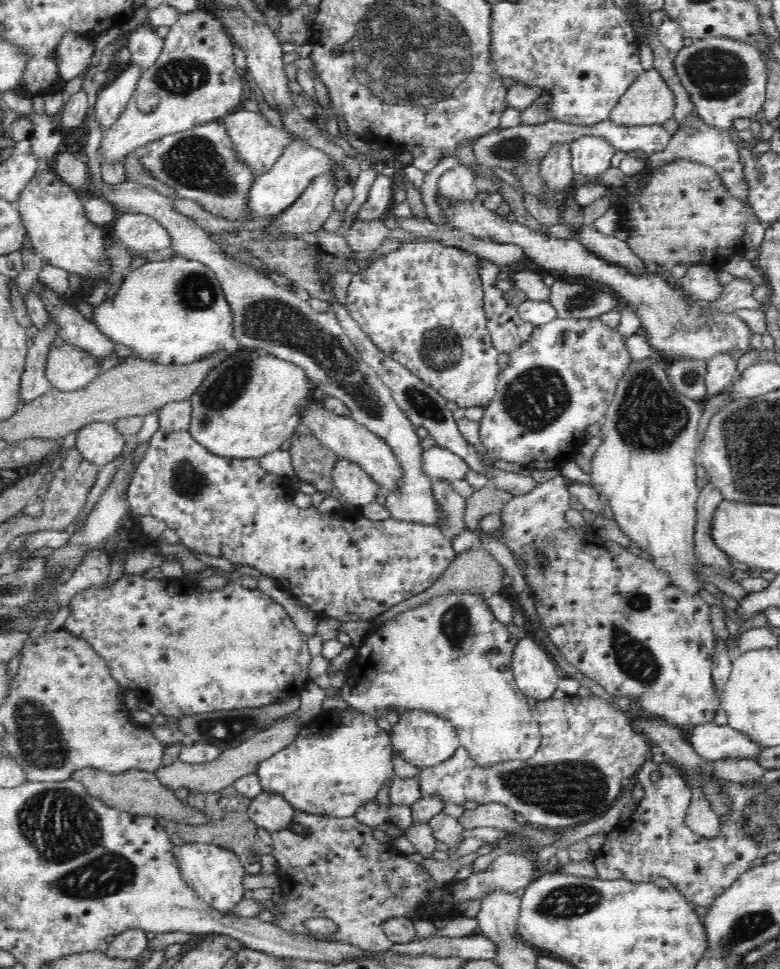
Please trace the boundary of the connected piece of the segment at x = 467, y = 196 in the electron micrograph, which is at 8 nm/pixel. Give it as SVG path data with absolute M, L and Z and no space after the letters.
M466 165L453 166L439 178L437 190L442 197L453 201L474 201L477 199L476 175Z

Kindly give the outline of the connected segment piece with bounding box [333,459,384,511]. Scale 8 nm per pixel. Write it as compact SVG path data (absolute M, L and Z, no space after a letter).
M339 459L333 473L334 486L340 490L341 500L355 504L356 511L376 500L384 491L381 484L374 482L371 476L355 463Z

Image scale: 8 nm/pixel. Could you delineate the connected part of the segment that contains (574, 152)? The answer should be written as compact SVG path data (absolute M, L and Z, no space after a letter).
M582 137L571 144L571 165L576 181L583 182L588 177L597 177L612 168L610 160L616 149L602 137Z

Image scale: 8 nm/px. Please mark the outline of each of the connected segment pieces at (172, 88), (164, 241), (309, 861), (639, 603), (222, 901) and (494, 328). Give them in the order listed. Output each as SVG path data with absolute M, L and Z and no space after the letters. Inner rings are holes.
M196 10L181 14L170 26L170 31L164 38L163 50L158 61L143 71L138 86L126 104L126 108L122 110L120 118L103 133L97 150L101 160L124 162L125 157L138 146L144 146L169 134L193 129L195 126L202 126L212 121L219 122L225 116L239 110L246 99L246 78L242 69L238 70L238 66L234 64L234 45L233 38L227 33L223 22L212 12ZM152 92L158 95L158 105L150 112L140 111L136 103L137 97L140 93Z
M142 213L121 214L114 221L114 235L128 248L152 252L171 246L171 236L153 216Z
M296 810L292 821L302 826L302 832L276 830L271 832L272 854L276 859L275 874L280 880L281 900L271 910L274 925L291 934L310 936L304 922L328 918L337 924L336 934L328 942L356 946L363 952L386 952L392 945L384 933L383 924L392 918L430 920L438 925L461 916L458 904L466 900L484 900L494 890L520 894L537 875L534 857L530 854L506 853L496 856L488 870L472 874L465 880L453 880L440 890L427 870L406 859L393 843L380 842L372 835L374 826L366 826L355 816L327 817Z
M564 475L556 476L540 483L532 492L523 495L513 495L499 512L504 526L495 533L504 539L506 546L513 552L518 560L523 561L523 574L525 582L533 596L535 608L541 622L545 626L548 636L553 640L558 652L563 655L566 662L570 662L586 675L590 680L596 680L612 696L629 697L640 704L640 711L653 714L661 720L677 726L695 727L701 724L714 723L716 710L720 710L720 693L717 692L712 678L712 652L714 652L714 632L710 622L710 609L700 595L690 595L670 585L670 577L656 569L650 559L645 558L636 551L631 551L620 544L601 536L592 526L586 530L575 530L568 525L565 514L570 510L570 493L568 492L568 479Z
M186 842L172 846L172 857L176 861L181 878L210 907L220 912L230 912L243 900L243 878L247 871L235 847L222 848L212 843Z
M480 260L479 275L483 286L483 309L486 313L486 324L494 348L510 354L530 340L535 329L530 322L524 322L516 307L506 304L502 290L496 287L499 265L492 261Z

